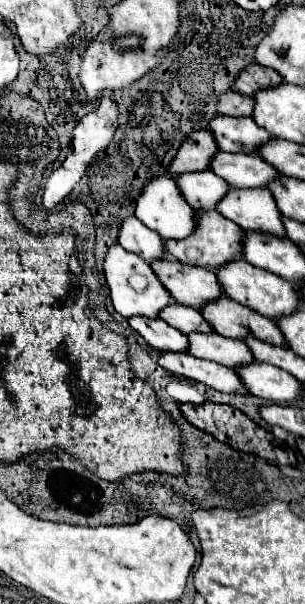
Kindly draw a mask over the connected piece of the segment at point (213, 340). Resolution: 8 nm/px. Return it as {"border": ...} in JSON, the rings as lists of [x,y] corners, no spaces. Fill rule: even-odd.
{"border":[[[196,333],[196,335],[188,335],[188,339],[190,339],[188,353],[196,355],[198,359],[214,361],[228,369],[246,367],[246,365],[254,363],[254,355],[244,341],[224,339],[222,335],[216,335],[216,333],[212,333],[212,335]]]}

